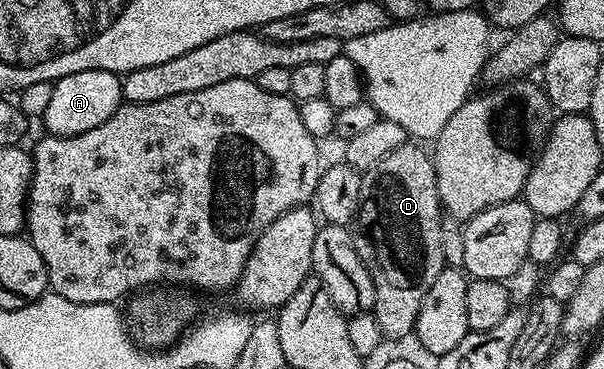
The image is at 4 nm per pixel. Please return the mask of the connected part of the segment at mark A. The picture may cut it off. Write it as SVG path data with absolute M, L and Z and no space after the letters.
M84 70L71 72L67 76L53 82L51 101L43 119L50 135L58 138L79 136L83 132L91 132L91 128L99 128L103 120L111 120L115 112L123 104L121 97L121 78L106 70Z

